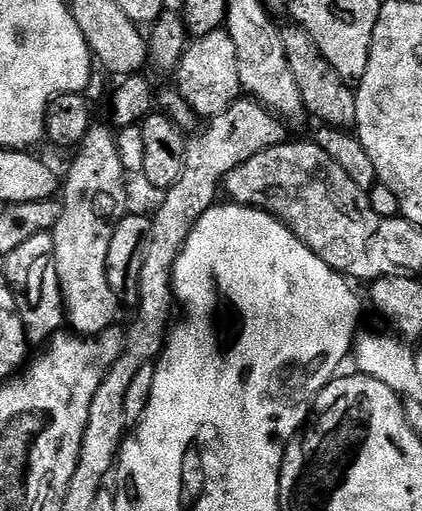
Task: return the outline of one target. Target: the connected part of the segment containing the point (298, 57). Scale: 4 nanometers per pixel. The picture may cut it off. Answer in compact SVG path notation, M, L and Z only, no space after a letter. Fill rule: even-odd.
M294 23L290 29L281 29L281 38L287 47L287 55L292 71L301 87L302 100L306 108L314 113L319 120L325 121L329 127L353 127L357 123L357 89L346 77L333 66L321 53L315 39L300 24Z

